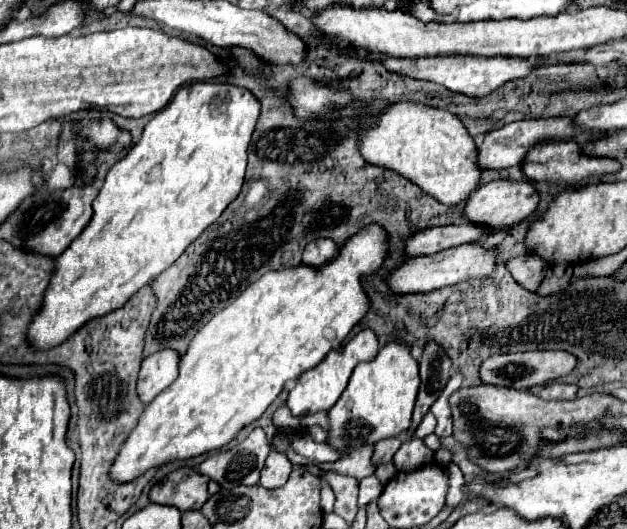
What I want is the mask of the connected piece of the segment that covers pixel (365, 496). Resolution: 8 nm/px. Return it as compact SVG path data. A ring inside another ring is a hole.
M375 474L363 478L359 484L359 506L367 508L367 504L371 504L375 498L381 496L381 490L383 490L383 486Z

